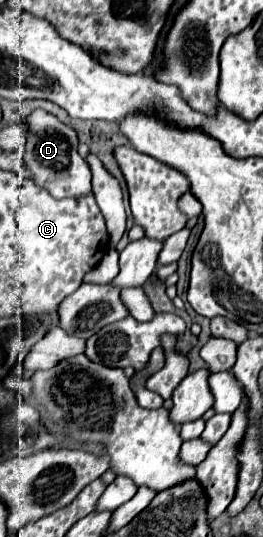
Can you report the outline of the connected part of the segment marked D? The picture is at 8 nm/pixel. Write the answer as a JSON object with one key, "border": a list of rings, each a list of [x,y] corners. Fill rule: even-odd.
{"border":[[[35,109],[27,117],[25,125],[27,125],[27,141],[19,149],[19,153],[25,159],[25,167],[29,171],[31,181],[37,187],[45,189],[49,195],[53,195],[55,199],[83,195],[85,191],[91,191],[89,165],[77,153],[77,145],[79,145],[77,131],[71,129],[69,125],[61,123],[55,115],[43,111],[43,109]]]}

